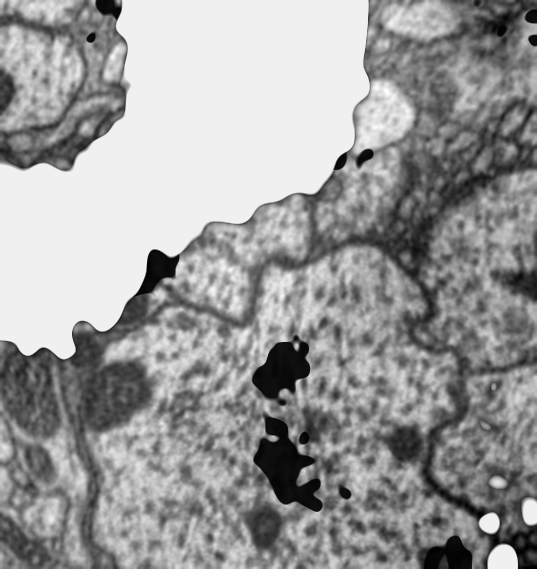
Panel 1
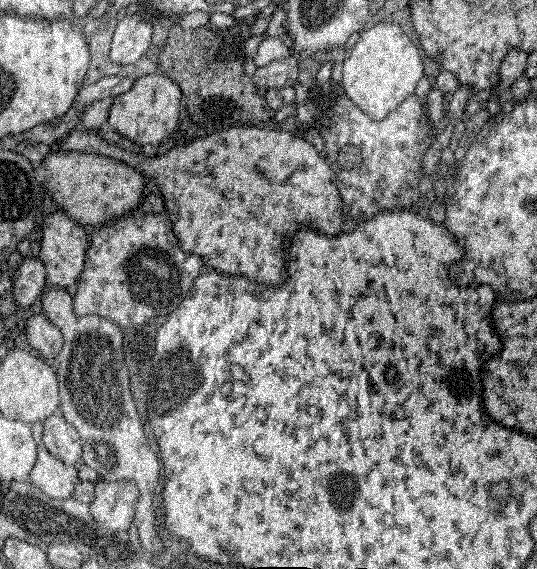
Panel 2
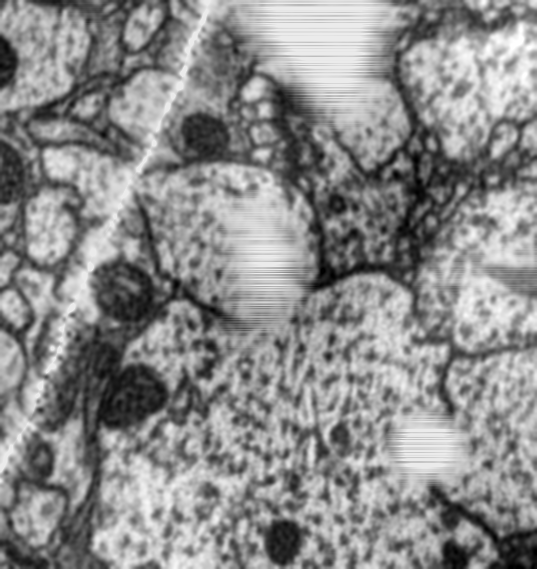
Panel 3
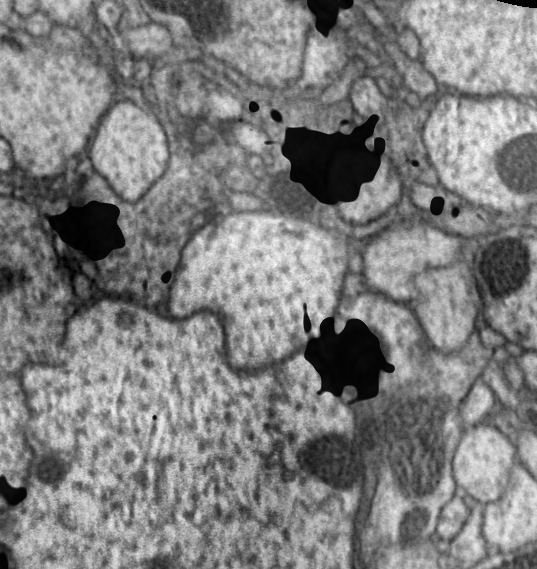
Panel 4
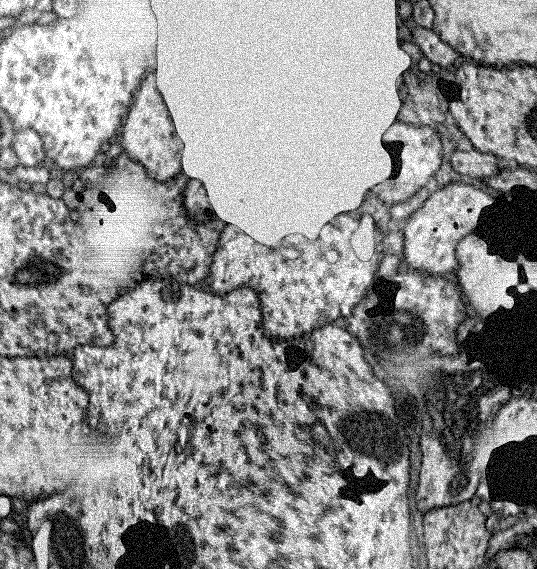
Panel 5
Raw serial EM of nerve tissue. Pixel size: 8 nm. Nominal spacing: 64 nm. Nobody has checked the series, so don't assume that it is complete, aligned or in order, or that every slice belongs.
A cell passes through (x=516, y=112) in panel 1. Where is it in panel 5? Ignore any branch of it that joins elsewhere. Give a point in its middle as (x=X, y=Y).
(x=30, y=151)

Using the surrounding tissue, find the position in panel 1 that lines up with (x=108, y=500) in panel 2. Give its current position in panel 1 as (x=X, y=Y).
(x=38, y=505)

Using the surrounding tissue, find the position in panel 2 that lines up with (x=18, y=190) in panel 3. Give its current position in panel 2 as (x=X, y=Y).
(x=29, y=205)

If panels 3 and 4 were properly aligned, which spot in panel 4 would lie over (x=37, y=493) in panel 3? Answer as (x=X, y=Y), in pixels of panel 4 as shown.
(x=408, y=558)

